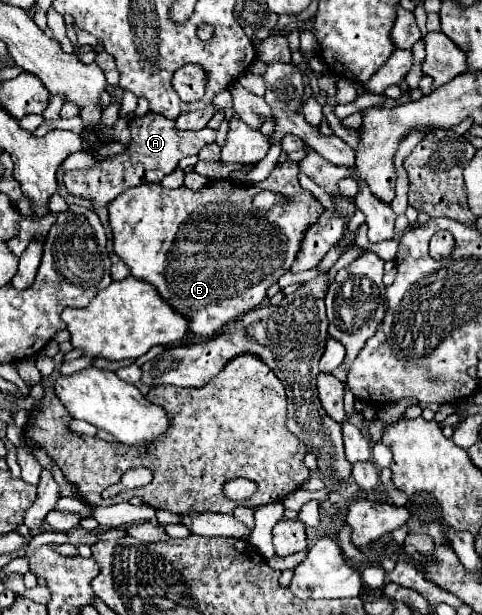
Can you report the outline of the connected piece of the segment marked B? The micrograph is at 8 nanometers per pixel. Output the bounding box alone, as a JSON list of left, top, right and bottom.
[108,161,320,339]

